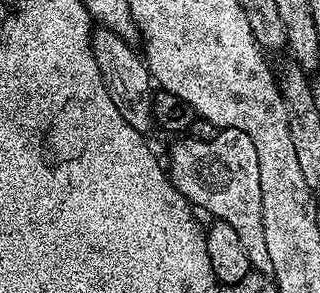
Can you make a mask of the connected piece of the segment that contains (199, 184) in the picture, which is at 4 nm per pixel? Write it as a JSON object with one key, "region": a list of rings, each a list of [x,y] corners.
{"region":[[[226,128],[218,131],[217,136],[212,138],[211,142],[184,138],[169,152],[167,175],[173,181],[173,185],[185,195],[190,205],[198,209],[201,207],[203,211],[210,212],[210,217],[227,222],[227,226],[235,229],[235,234],[239,234],[239,243],[247,254],[252,271],[272,273],[273,267],[267,250],[267,238],[263,238],[263,198],[259,186],[259,154],[255,154],[255,142],[251,142],[247,134],[234,128]]]}

